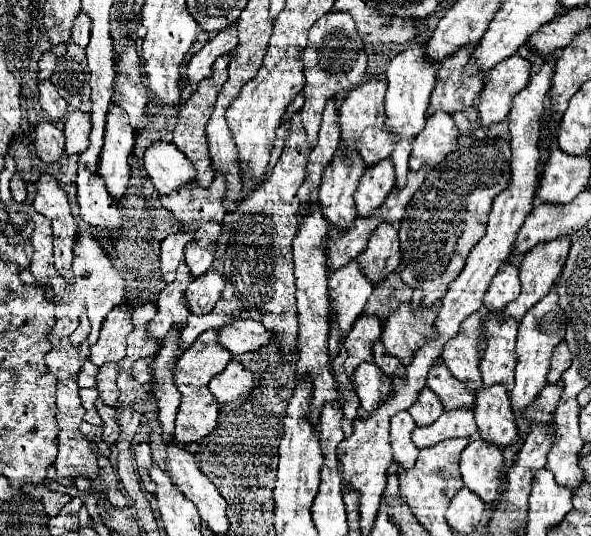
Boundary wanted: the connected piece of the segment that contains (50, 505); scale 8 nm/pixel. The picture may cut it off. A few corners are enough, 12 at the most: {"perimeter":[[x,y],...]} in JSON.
{"perimeter":[[25,484],[21,490],[39,498],[47,516],[57,516],[69,494],[49,486]]}

